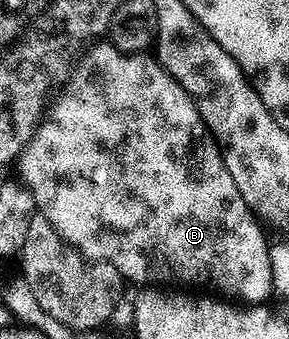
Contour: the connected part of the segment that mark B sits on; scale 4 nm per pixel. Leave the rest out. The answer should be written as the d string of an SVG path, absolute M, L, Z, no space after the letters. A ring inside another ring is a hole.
M95 41L78 56L59 92L60 95L55 95L53 102L46 108L45 118L38 124L29 142L23 146L17 166L19 175L23 178L22 186L29 193L33 193L36 212L47 218L49 225L53 225L56 233L70 247L75 248L88 261L113 265L113 269L117 269L117 273L121 273L128 284L143 283L139 285L194 289L196 292L210 293L239 305L263 305L268 302L267 298L272 298L271 248L269 239L263 236L263 231L259 228L260 220L245 201L245 197L241 197L237 185L233 185L233 177L229 177L222 150L211 136L203 118L199 116L195 100L189 93L185 93L185 89L181 89L179 82L160 65L158 59L147 53L118 51L110 41Z

